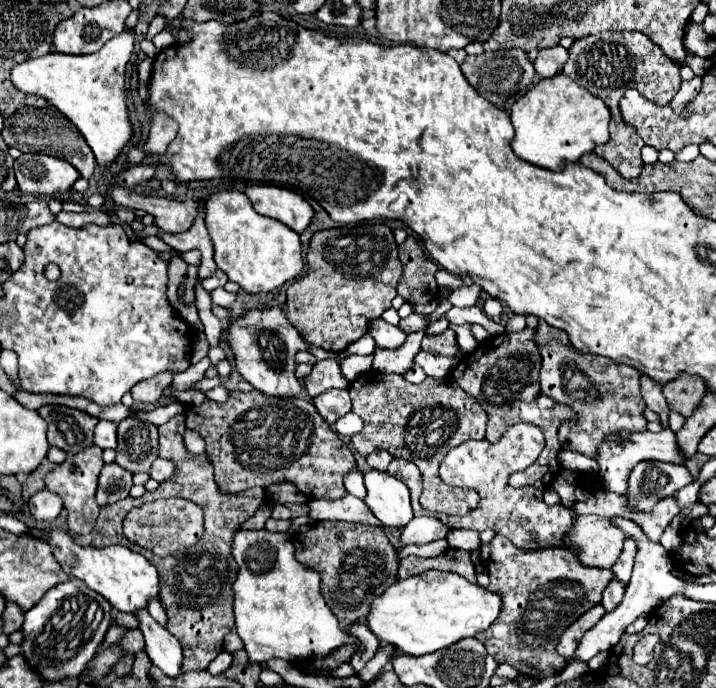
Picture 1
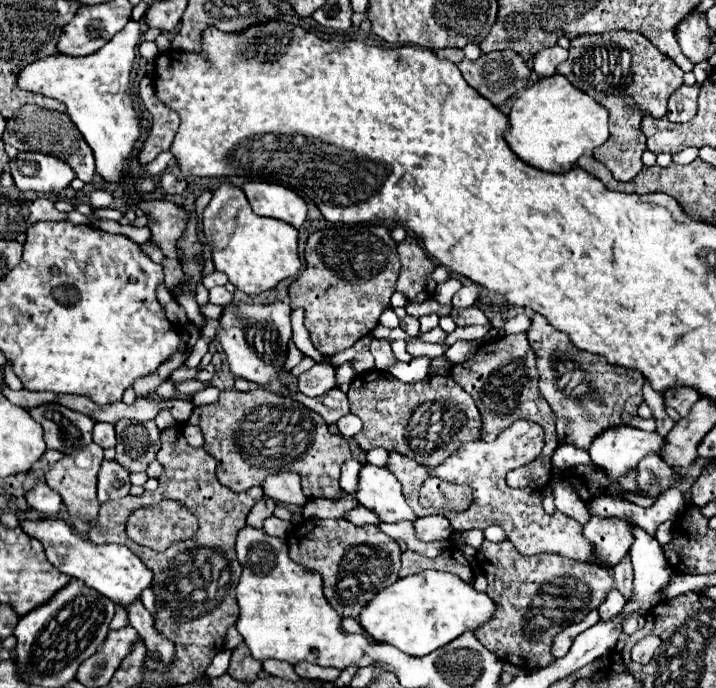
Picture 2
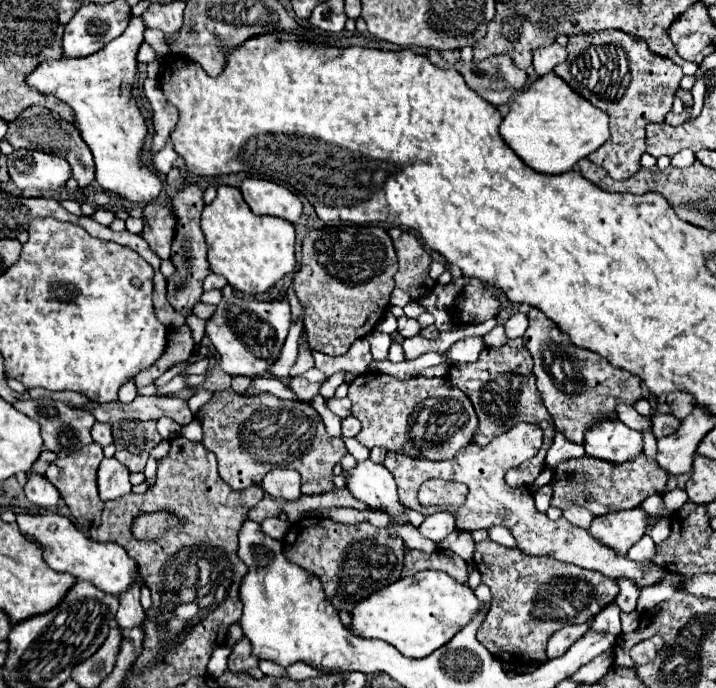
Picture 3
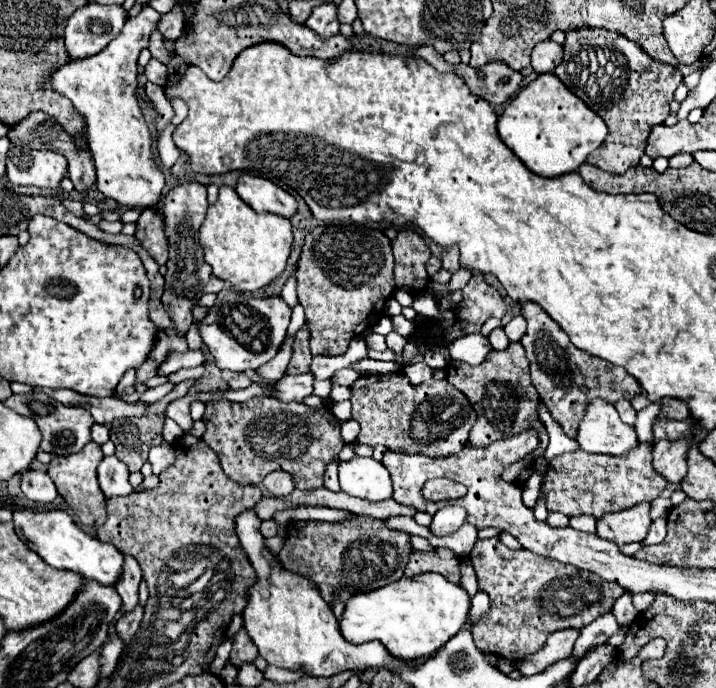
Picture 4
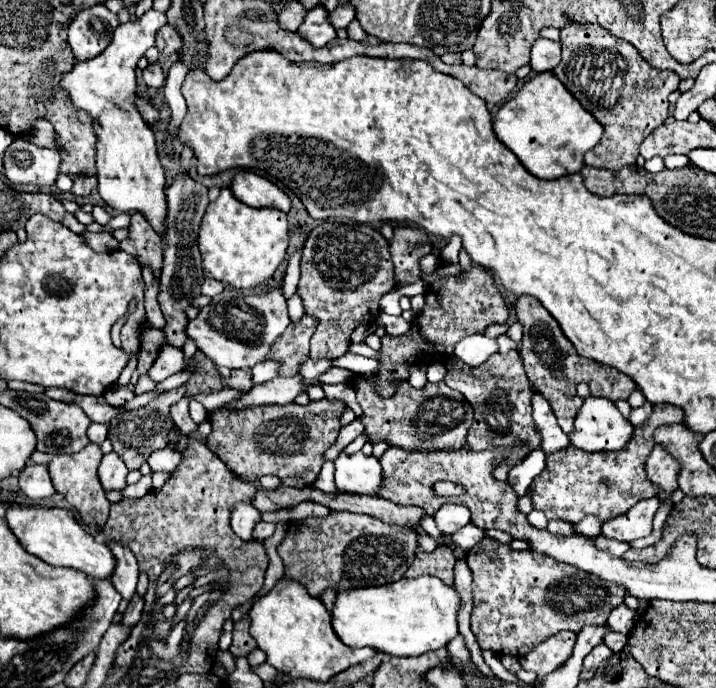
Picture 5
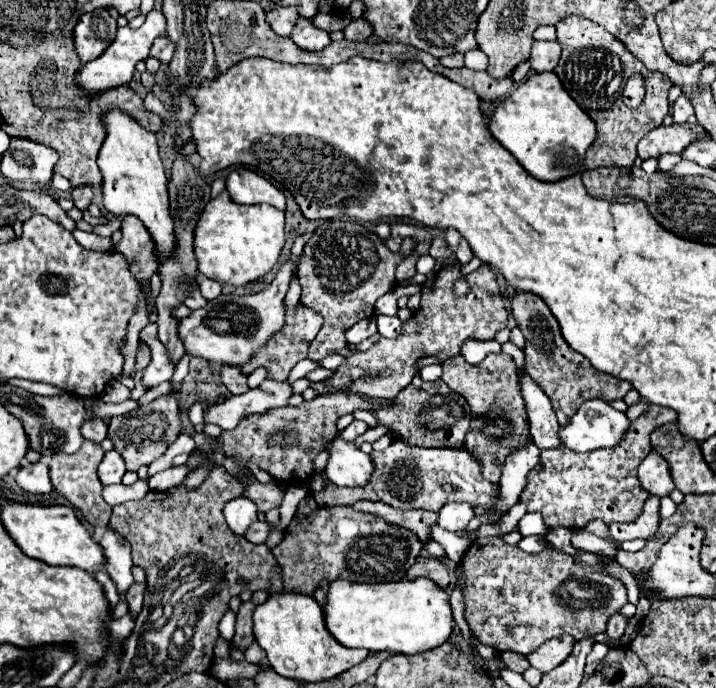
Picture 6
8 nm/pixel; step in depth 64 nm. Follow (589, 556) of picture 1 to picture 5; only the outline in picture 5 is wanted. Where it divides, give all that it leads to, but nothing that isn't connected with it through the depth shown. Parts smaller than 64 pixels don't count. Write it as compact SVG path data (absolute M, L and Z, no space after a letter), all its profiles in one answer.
M658 498L640 500L626 514L620 514L612 520L602 522L602 536L618 542L632 542L632 540L644 538L652 532L652 518L658 508L660 508Z

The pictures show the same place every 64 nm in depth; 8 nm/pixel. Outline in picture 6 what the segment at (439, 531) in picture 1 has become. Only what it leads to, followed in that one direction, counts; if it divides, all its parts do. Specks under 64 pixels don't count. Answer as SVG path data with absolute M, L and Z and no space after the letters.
M448 502L438 512L438 526L450 532L462 532L474 518L474 510L466 502Z

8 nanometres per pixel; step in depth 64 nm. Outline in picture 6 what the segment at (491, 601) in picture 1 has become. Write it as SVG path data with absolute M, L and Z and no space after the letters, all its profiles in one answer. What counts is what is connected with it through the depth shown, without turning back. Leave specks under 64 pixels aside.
M404 578L400 582L388 582L388 584L348 584L344 580L336 580L330 584L324 616L328 630L340 644L344 644L346 648L368 648L370 652L386 650L390 654L420 654L442 646L444 642L450 640L454 632L450 596L430 578L416 578L416 580Z

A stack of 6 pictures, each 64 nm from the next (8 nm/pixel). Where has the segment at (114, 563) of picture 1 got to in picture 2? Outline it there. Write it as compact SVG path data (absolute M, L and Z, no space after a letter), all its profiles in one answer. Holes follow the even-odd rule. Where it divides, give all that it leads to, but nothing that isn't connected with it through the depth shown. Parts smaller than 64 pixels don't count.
M40 520L40 522L22 522L22 530L28 536L38 538L44 544L48 560L64 574L82 580L86 586L98 590L102 596L110 598L114 604L128 608L136 600L140 600L142 592L146 588L152 588L154 572L126 546L120 544L104 544L96 546L88 540L84 540L80 534L72 532L72 526L64 520ZM110 558L116 558L110 562Z

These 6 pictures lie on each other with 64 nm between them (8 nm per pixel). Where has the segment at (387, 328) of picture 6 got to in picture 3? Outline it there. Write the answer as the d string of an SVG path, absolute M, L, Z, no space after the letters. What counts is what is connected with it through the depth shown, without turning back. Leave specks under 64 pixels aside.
M408 316L398 318L398 334L404 336L404 338L416 336L416 320L414 318L408 318Z

